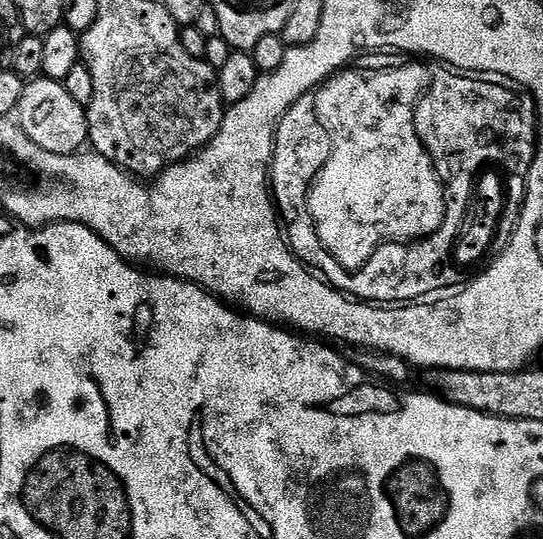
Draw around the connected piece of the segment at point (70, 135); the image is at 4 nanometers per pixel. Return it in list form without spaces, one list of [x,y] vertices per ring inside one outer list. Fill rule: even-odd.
[[[36,78],[24,83],[17,122],[28,138],[37,142],[41,150],[49,150],[49,154],[72,156],[88,143],[87,109],[81,102],[76,102],[58,80]]]

